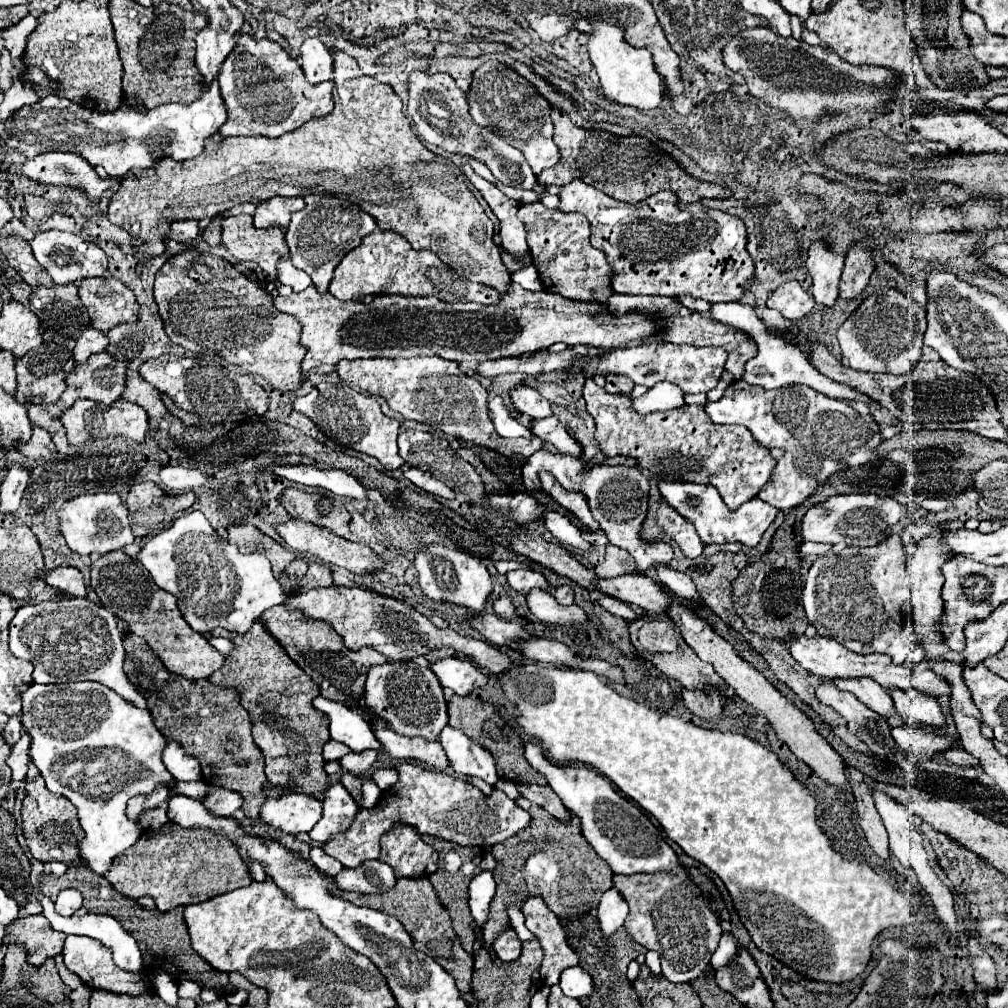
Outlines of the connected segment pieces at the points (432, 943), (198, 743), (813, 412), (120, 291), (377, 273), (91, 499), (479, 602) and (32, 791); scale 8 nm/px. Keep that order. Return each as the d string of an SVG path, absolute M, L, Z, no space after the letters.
M398 878L394 890L388 892L376 892L376 894L356 894L356 892L342 892L332 888L330 894L336 894L338 898L344 898L356 906L366 906L366 908L374 908L374 910L382 910L386 914L392 914L400 920L400 924L406 928L406 932L412 936L414 940L414 948L428 954L430 958L434 958L454 980L458 990L462 992L470 992L470 978L472 978L472 966L474 966L474 958L460 946L460 940L456 936L456 932L452 930L452 922L450 922L450 914L448 910L440 904L432 884L428 878Z
M126 634L124 636L124 652L126 652L124 672L126 672L128 680L136 686L136 690L146 698L156 728L166 738L174 738L174 740L182 742L182 748L186 750L186 754L200 762L202 780L206 784L222 786L226 790L238 792L244 798L244 804L242 804L244 816L256 820L262 802L266 802L266 796L264 796L264 790L262 790L262 784L266 782L264 756L262 756L260 748L254 744L254 740L252 740L250 716L240 706L238 692L234 688L216 686L208 678L204 678L204 680L186 680L186 678L180 678L178 674L170 674L166 670L166 666L162 664L162 660L158 658L158 654L154 654L154 650L146 644L146 640L136 636L136 634Z
M734 380L718 402L706 404L706 412L714 424L742 424L754 432L758 442L768 448L776 446L784 450L784 456L774 466L770 480L758 494L758 498L782 512L802 504L806 496L814 494L816 486L830 474L874 462L874 448L882 442L880 426L872 416L860 416L844 400L828 398L802 384L764 390L762 386L750 386L744 380Z
M112 276L82 280L78 294L90 314L92 326L102 332L108 332L118 324L136 322L138 318L138 302L134 294Z
M374 230L372 234L362 238L362 244L350 250L342 262L334 270L334 278L330 282L332 296L344 300L364 298L368 294L402 294L402 296L438 296L446 302L472 300L482 304L498 302L500 294L486 284L448 278L448 266L432 252L432 250L414 250L406 238L390 230Z
M104 486L82 490L78 496L66 500L58 512L58 518L60 518L60 532L68 548L76 554L102 556L114 550L122 550L126 544L136 540L128 524L128 508L124 500L118 496L118 492L104 490Z
M428 544L424 550L416 554L414 566L418 570L420 588L428 598L454 602L478 612L484 610L484 604L492 592L492 578L480 558L460 550L450 550L442 544Z
M36 776L26 782L26 798L22 800L22 834L26 838L28 850L36 860L48 862L58 860L64 864L72 864L78 858L76 844L82 840L82 828L78 822L78 812L74 804L62 796L50 794L44 786L44 778Z

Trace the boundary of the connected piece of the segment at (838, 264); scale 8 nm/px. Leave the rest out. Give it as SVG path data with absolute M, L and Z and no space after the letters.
M816 242L808 250L806 268L812 276L810 294L814 296L816 304L832 308L838 298L838 282L844 268L844 254L834 252L834 248L828 248L822 242Z

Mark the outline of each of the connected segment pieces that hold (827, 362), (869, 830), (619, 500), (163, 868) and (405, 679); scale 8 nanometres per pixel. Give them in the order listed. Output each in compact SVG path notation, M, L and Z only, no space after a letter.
M810 344L810 346L812 346L810 362L820 374L866 394L870 400L878 402L882 408L886 408L906 424L920 424L922 428L934 428L934 430L938 428L968 430L990 440L1006 440L1006 430L1002 430L1002 424L998 422L998 410L994 410L994 396L990 394L990 390L986 390L986 386L978 382L978 378L974 378L972 374L962 374L960 370L944 366L938 354L928 346L922 348L920 362L910 370L910 374L904 376L850 370L844 368L828 352L824 344Z
M860 782L858 788L852 788L854 798L856 798L857 814L862 822L862 830L870 842L870 846L874 848L874 852L880 858L888 858L890 850L888 850L888 832L880 822L880 816L874 800L870 794L870 790L866 788L866 782Z
M538 450L538 452L534 452L528 458L528 462L522 468L524 486L528 490L540 488L538 470L552 472L556 480L566 490L584 494L584 498L588 500L588 506L592 510L594 520L600 524L600 530L608 536L608 540L614 546L620 546L620 548L628 550L634 556L638 572L644 572L648 568L656 566L656 562L670 564L670 560L672 560L672 546L666 544L666 542L662 542L662 540L660 542L648 542L640 534L642 532L642 524L644 524L646 514L648 514L650 484L648 484L646 476L636 466L606 466L606 464L596 464L596 466L588 466L586 468L586 460L582 460L582 458Z
M166 822L160 830L144 830L134 846L114 858L104 876L124 896L150 896L160 912L168 912L176 906L198 904L216 894L252 884L244 860L228 838L206 828L182 828L172 822Z
M414 660L384 662L372 666L368 670L364 692L368 710L374 710L374 714L386 718L386 722L390 722L390 728L398 730L398 734L426 736L430 740L436 740L442 728L448 724L446 700L438 678L428 666L418 664Z

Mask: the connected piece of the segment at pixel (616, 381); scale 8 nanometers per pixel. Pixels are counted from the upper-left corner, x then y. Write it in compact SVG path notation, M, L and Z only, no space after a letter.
M606 374L606 392L610 394L624 394L630 396L634 390L634 384L630 378L622 378L618 374Z

